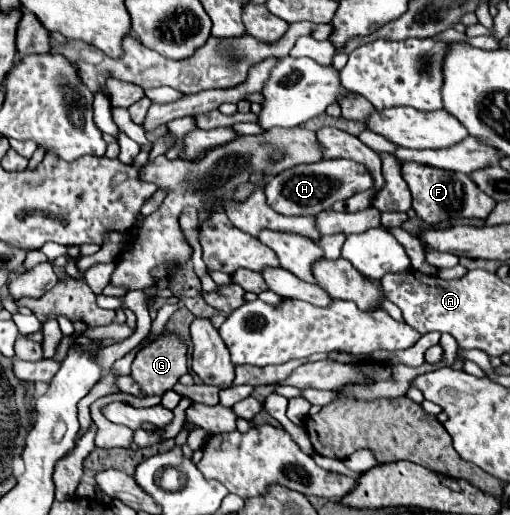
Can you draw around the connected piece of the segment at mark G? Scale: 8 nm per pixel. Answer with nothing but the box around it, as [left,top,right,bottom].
[131,336,187,396]

